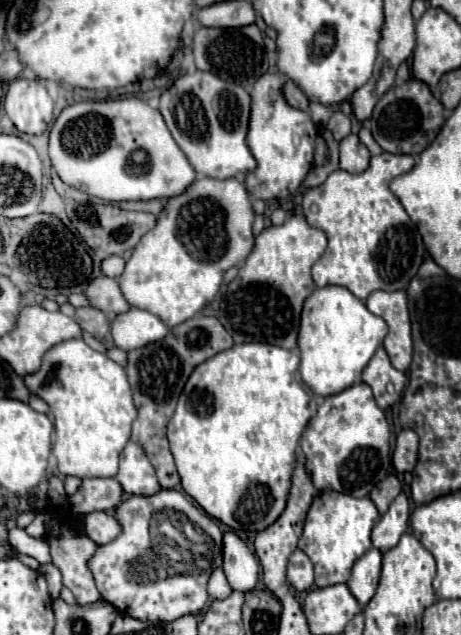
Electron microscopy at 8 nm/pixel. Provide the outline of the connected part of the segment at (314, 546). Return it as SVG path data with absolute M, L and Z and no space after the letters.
M327 490L315 496L307 520L305 530L299 540L299 548L311 558L315 566L315 586L333 586L349 580L351 566L357 558L361 558L367 550L371 550L371 530L379 520L379 512L371 498L355 498L351 494Z

